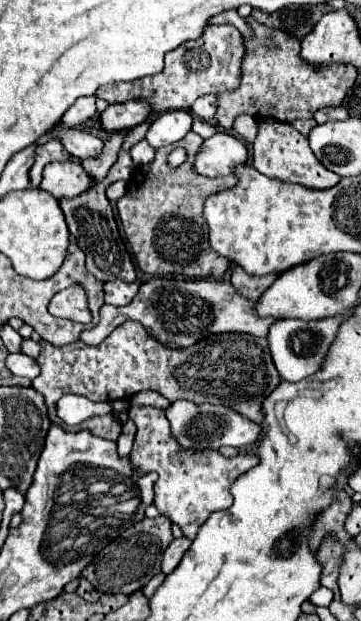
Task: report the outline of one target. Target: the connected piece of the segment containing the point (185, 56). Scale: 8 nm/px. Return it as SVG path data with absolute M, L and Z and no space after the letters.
M207 25L201 39L185 41L177 49L165 55L165 69L157 75L141 77L131 83L107 85L97 91L97 97L107 103L125 103L133 99L145 99L151 105L151 113L165 113L169 109L191 109L193 101L201 95L215 93L221 95L225 91L237 89L241 85L241 61L245 55L243 37L231 25Z

